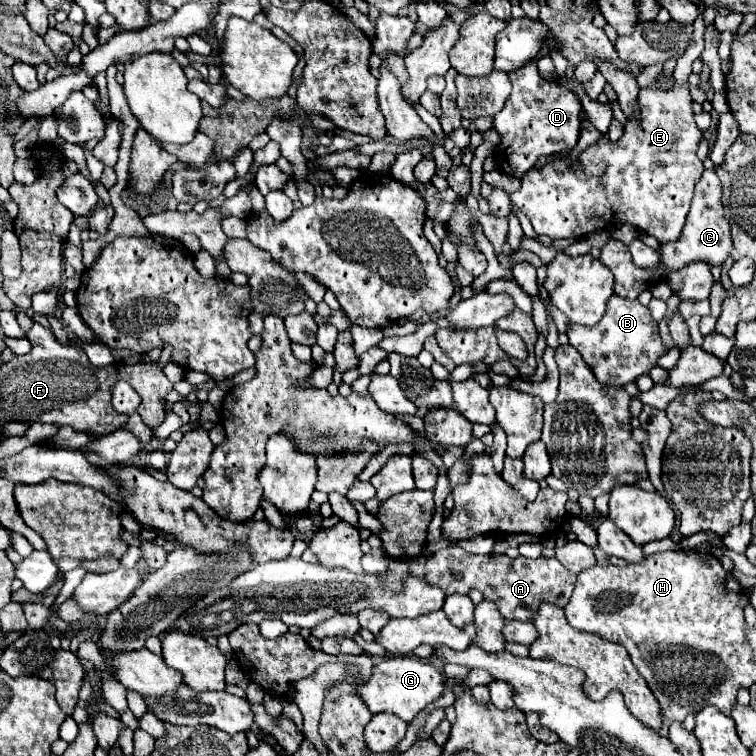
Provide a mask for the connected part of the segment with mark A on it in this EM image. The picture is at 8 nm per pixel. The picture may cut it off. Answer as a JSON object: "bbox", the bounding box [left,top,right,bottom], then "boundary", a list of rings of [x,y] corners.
{"bbox":[424,546,572,620],"boundary":[[[458,546],[438,550],[426,560],[424,580],[430,586],[438,586],[446,596],[468,594],[470,590],[480,590],[484,598],[500,610],[506,620],[532,620],[540,600],[552,602],[556,606],[566,606],[572,596],[572,572],[566,570],[556,558],[510,558],[506,554],[476,556],[468,554]]]}

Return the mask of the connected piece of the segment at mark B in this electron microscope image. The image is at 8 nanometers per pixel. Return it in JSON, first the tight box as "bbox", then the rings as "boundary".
{"bbox":[568,296,668,384],"boundary":[[[612,296],[606,306],[606,314],[596,326],[580,326],[580,324],[568,324],[568,340],[570,344],[582,354],[584,362],[594,370],[596,378],[602,384],[628,384],[634,382],[636,376],[648,374],[654,366],[656,360],[668,352],[666,344],[660,338],[658,324],[650,316],[650,310],[642,306],[638,300],[628,300],[622,296]]]}

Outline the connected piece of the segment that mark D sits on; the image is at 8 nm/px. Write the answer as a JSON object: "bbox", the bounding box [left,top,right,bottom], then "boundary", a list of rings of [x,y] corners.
{"bbox":[494,62,580,178],"boundary":[[[536,62],[508,72],[512,92],[504,108],[494,116],[494,128],[500,134],[500,144],[494,150],[494,160],[502,172],[520,178],[528,168],[536,164],[540,156],[560,154],[564,148],[572,148],[580,134],[580,100],[558,80],[544,80],[538,74]]]}

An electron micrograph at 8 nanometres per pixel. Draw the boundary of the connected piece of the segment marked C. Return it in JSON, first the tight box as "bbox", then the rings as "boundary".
{"bbox":[660,174,732,270],"boundary":[[[704,174],[696,182],[692,206],[690,206],[690,212],[688,212],[688,218],[686,218],[686,224],[684,224],[680,238],[672,244],[660,246],[660,260],[666,264],[668,270],[680,270],[694,260],[702,260],[708,264],[722,264],[730,256],[730,252],[732,252],[730,224],[724,218],[720,196],[722,196],[722,186],[720,186],[718,176]]]}

